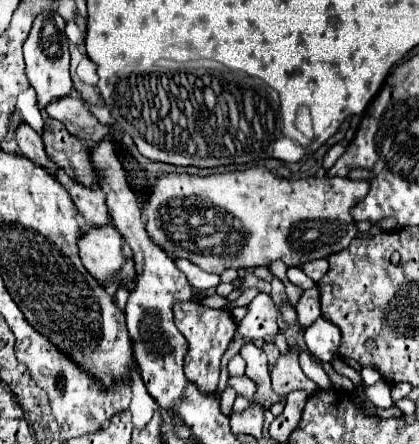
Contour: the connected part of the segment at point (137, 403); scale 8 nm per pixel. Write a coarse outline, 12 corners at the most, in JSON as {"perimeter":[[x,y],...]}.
{"perimeter":[[131,368],[133,426],[143,428],[157,408],[147,388]]}

